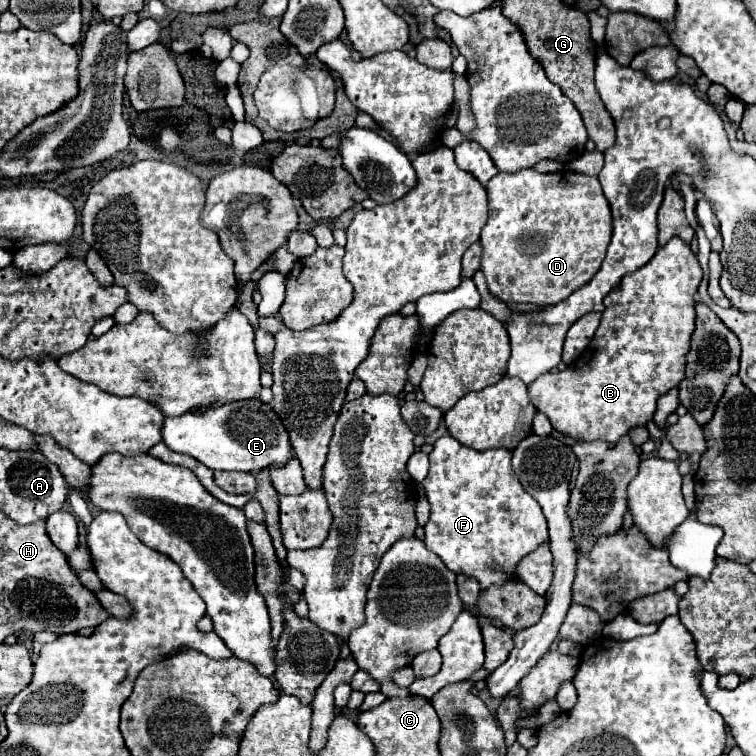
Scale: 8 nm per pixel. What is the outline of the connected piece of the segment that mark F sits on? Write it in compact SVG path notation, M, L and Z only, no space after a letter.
M447 434L435 442L435 448L429 454L429 462L431 468L423 480L425 496L431 504L431 518L425 524L425 546L435 552L451 572L475 578L481 584L481 590L487 590L493 584L501 586L509 580L515 580L517 564L527 554L545 544L549 534L541 506L529 492L525 492L515 472L511 470L511 452L505 448L479 452L463 446Z

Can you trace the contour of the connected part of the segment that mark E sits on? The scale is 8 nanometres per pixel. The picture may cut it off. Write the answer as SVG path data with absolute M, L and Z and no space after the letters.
M259 398L217 406L205 410L203 414L187 412L185 416L167 418L163 426L163 442L175 452L197 458L211 470L261 472L271 466L281 468L293 458L289 434L281 418L269 404L263 404Z

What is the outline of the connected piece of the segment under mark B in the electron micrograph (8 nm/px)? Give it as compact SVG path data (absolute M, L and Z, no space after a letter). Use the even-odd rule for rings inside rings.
M673 236L665 246L661 246L661 248L657 250L657 254L651 258L651 262L647 262L647 264L645 264L643 268L639 268L637 272L627 274L627 276L623 278L623 282L621 282L621 288L615 290L615 292L611 292L613 296L607 296L607 298L603 300L603 304L605 304L603 320L601 320L601 324L599 324L599 328L597 328L597 334L595 334L595 338L591 340L589 348L583 352L583 358L575 360L575 362L573 362L571 366L567 366L563 372L555 372L555 374L549 372L549 374L543 374L543 376L539 376L537 380L531 382L529 398L531 398L533 406L535 406L539 412L547 414L547 418L551 420L551 424L553 424L555 430L559 430L561 434L571 436L571 438L575 438L575 440L609 440L609 442L617 442L617 440L619 440L623 434L627 434L631 428L635 428L635 426L645 426L645 424L653 418L653 414L655 414L657 398L663 396L665 392L669 392L671 388L675 388L675 386L683 380L685 354L689 352L689 338L691 338L693 328L695 328L695 292L697 292L697 286L699 286L701 278L703 278L703 270L701 270L699 262L697 262L697 256L691 252L691 248L689 248L681 238Z

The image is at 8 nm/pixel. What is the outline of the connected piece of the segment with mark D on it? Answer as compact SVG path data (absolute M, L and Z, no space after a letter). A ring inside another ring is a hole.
M537 170L499 172L487 182L489 220L481 232L483 260L481 270L487 278L491 294L509 304L531 302L549 306L565 300L585 286L601 268L607 246L611 242L611 208L601 190L597 176L585 176L573 170L541 174Z

